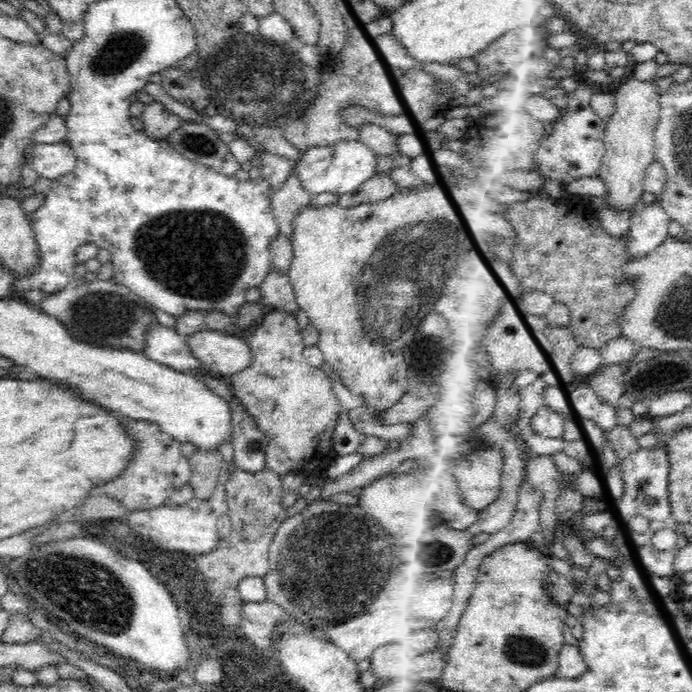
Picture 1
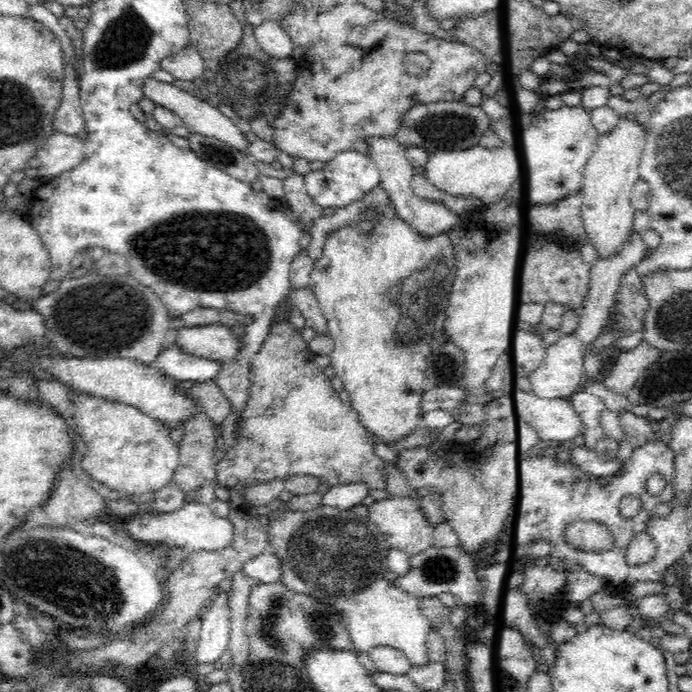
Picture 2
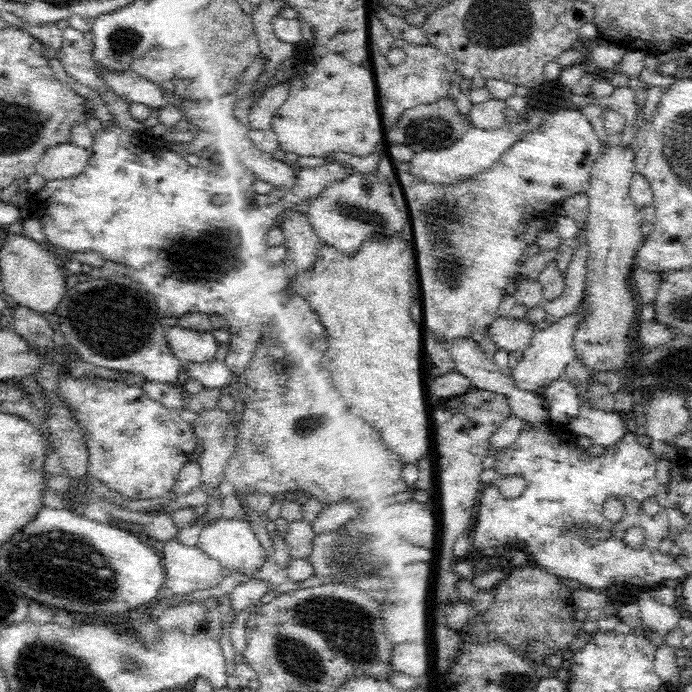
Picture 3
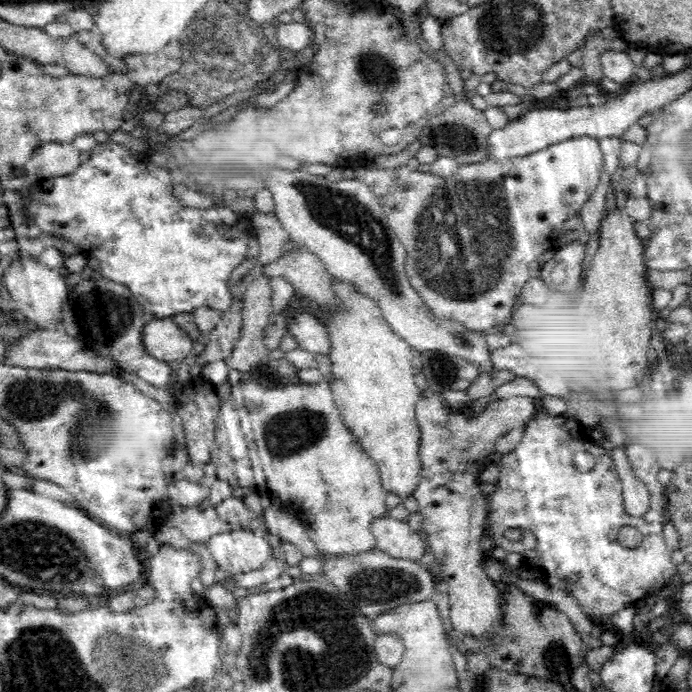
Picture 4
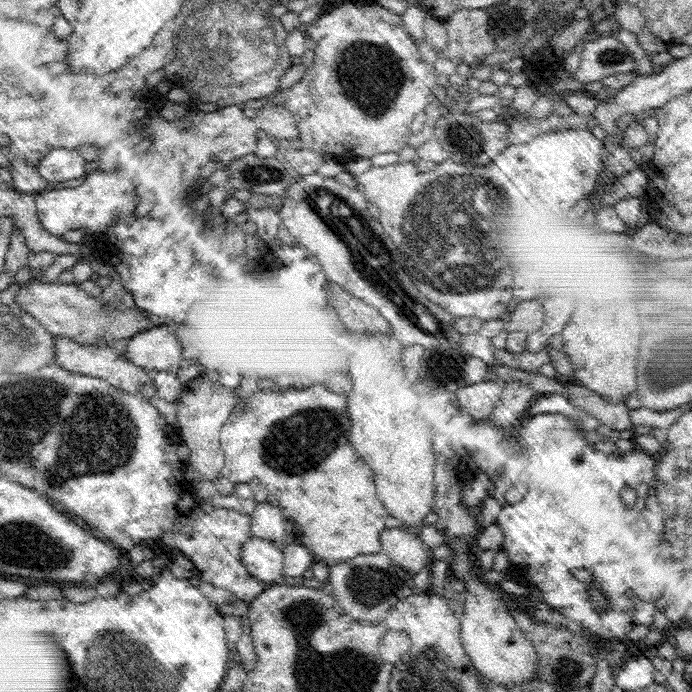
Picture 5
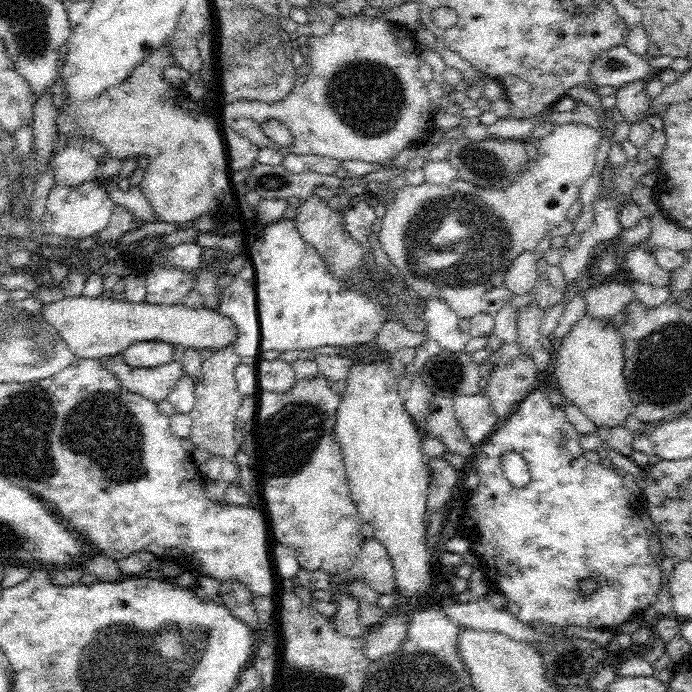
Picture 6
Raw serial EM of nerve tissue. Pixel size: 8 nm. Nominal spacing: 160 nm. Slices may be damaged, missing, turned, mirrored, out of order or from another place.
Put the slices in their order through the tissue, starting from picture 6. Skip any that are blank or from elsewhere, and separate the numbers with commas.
6, 5, 4, 3, 2, 1

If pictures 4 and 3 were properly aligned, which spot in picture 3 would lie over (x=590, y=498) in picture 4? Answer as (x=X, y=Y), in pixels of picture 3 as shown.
(x=575, y=495)

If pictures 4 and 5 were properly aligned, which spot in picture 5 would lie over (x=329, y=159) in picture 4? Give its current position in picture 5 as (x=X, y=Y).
(x=324, y=155)

